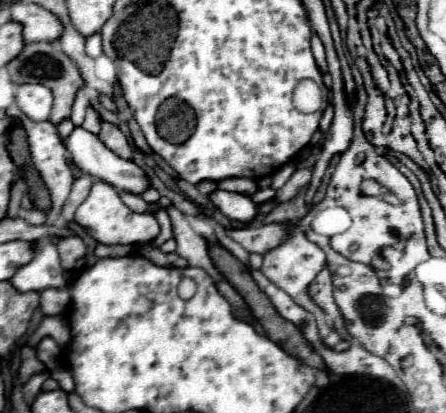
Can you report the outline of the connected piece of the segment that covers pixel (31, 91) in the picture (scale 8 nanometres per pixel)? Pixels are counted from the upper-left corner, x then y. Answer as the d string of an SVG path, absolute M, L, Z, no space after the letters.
M22 84L16 90L16 104L30 120L48 120L52 110L52 92L42 84Z

